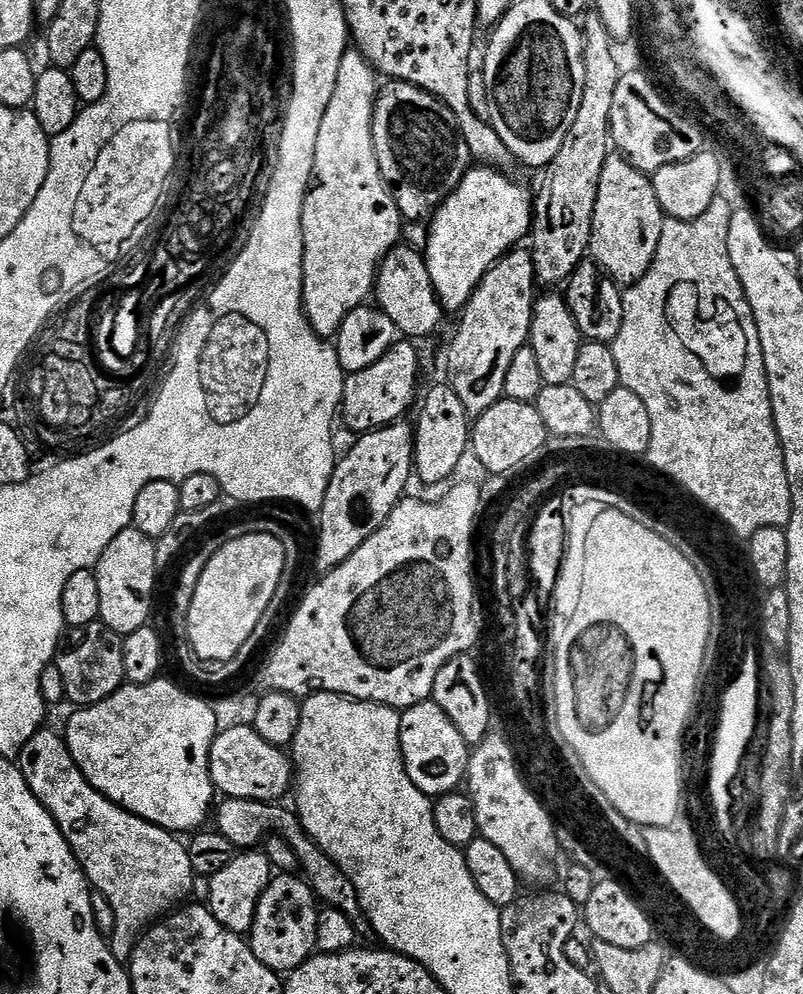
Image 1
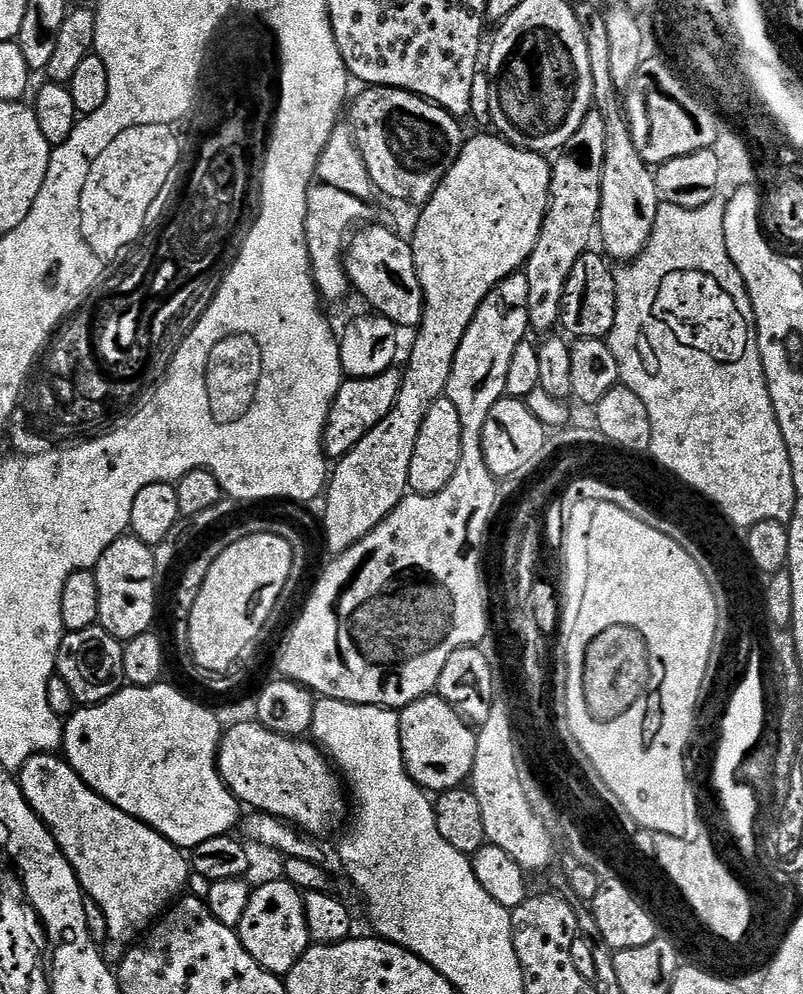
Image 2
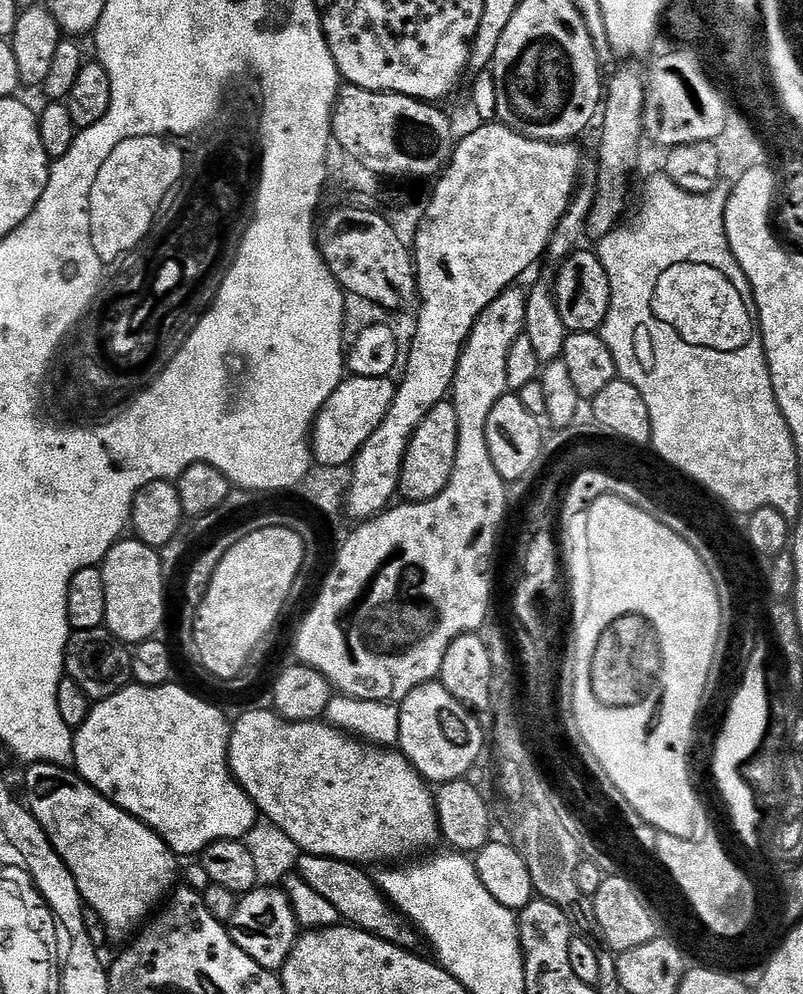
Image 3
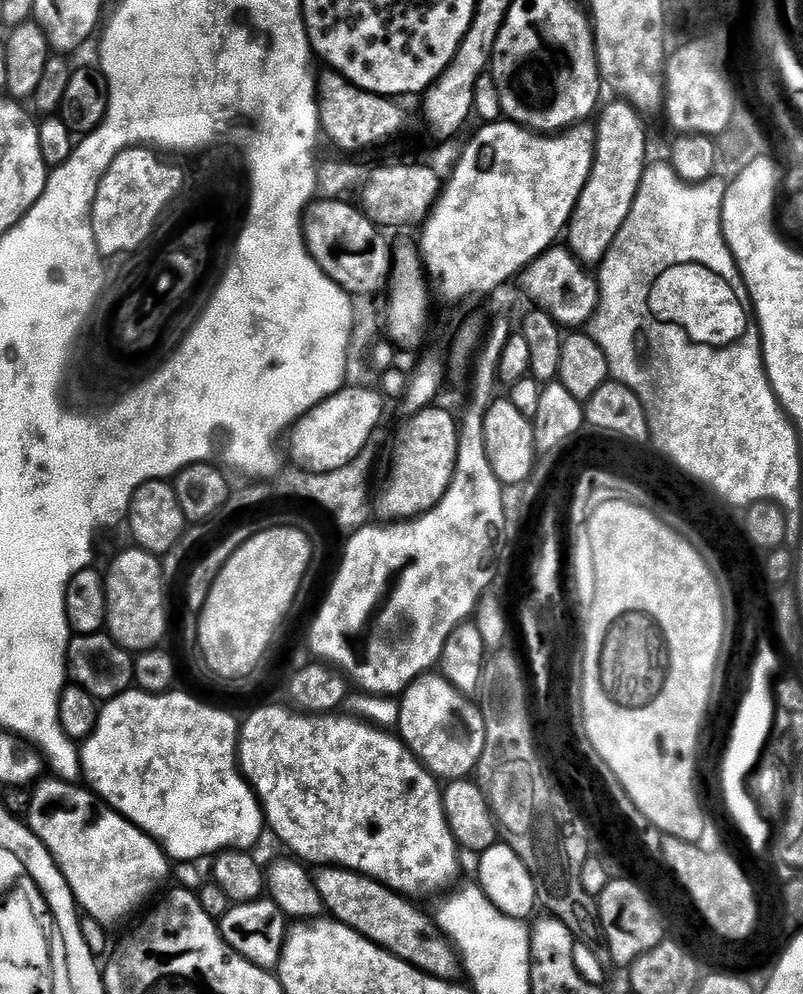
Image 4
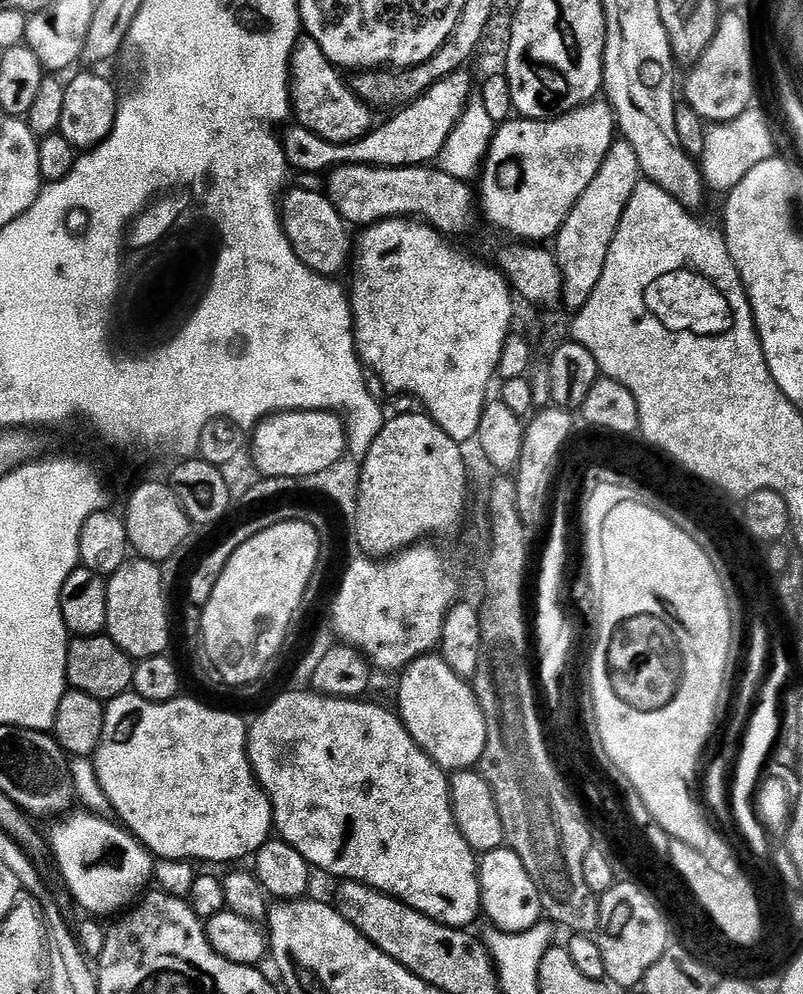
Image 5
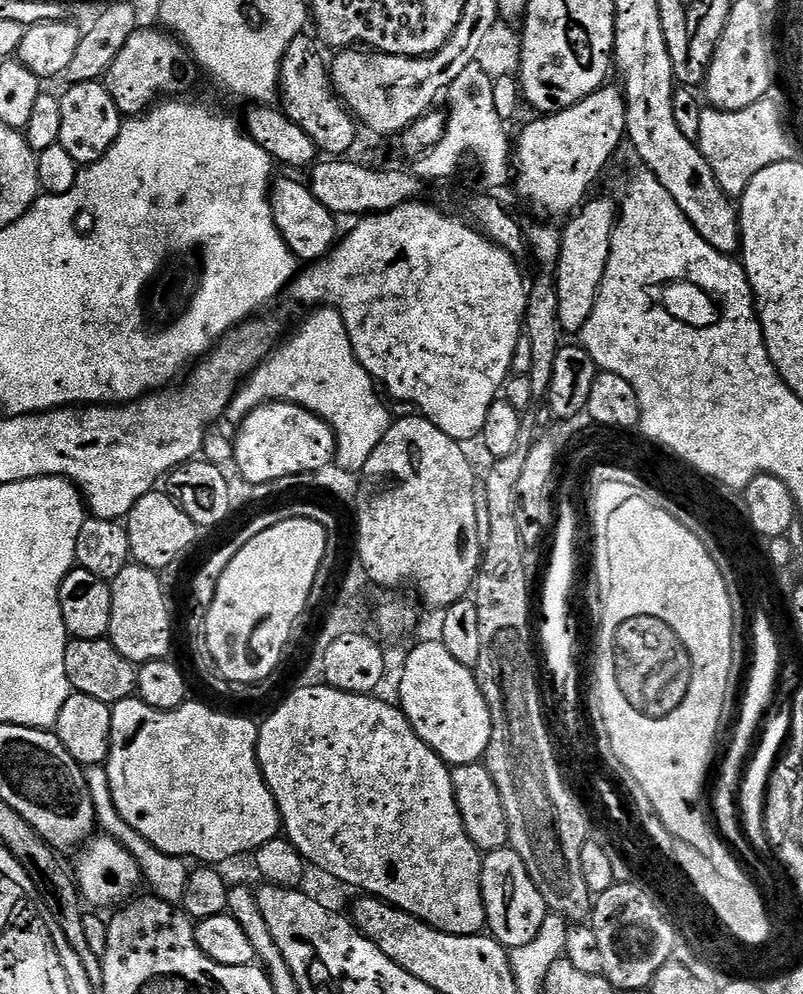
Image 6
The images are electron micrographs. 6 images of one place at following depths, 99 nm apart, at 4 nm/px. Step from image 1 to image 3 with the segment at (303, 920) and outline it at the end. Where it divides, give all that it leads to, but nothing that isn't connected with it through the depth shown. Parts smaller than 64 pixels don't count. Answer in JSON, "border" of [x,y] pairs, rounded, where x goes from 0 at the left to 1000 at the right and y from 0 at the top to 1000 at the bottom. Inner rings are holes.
{"border":[[[320,891],[303,900],[295,906],[293,918],[281,933],[288,946],[304,959],[310,960],[329,975],[342,978],[352,975],[374,938],[359,901],[344,891]]]}

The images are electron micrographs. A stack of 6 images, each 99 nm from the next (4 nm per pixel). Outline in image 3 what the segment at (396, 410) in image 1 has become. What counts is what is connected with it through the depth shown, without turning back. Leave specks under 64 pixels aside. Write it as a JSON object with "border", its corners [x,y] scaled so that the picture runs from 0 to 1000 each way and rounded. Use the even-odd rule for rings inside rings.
{"border":[[[438,376],[425,382],[423,387],[416,392],[416,396],[411,396],[408,403],[399,409],[399,414],[390,426],[386,436],[390,464],[400,471],[428,471],[437,468],[438,464],[443,462],[443,458],[451,453],[453,446],[461,441],[461,437],[466,437],[466,433],[471,433],[471,429],[476,429],[476,421],[481,421],[481,416],[491,404],[493,388],[494,383],[487,377],[448,379]]]}

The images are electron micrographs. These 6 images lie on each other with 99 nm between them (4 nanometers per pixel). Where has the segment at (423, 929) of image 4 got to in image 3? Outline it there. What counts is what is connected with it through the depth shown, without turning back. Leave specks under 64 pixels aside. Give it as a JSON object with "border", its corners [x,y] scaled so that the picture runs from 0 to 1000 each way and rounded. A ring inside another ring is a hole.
{"border":[[[376,859],[370,864],[366,877],[381,887],[381,891],[386,891],[395,899],[401,899],[401,903],[406,903],[406,907],[411,907],[411,911],[421,915],[425,927],[440,934],[448,934],[452,938],[460,938],[472,946],[494,950],[498,954],[513,956],[519,953],[517,950],[521,942],[513,931],[483,908],[465,884],[462,887],[453,878],[457,876],[431,865]]]}

